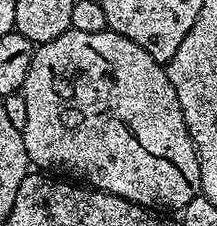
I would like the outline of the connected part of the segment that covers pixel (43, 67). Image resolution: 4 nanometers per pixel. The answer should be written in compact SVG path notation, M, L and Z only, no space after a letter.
M72 30L61 34L57 38L53 38L53 42L45 42L36 47L35 56L29 66L29 74L25 78L21 91L25 98L26 111L25 126L21 131L28 161L34 167L35 164L39 167L36 169L54 170L56 173L66 174L84 185L98 188L99 191L108 192L114 196L120 196L148 210L167 210L163 208L181 210L189 202L193 202L195 196L200 195L201 166L195 153L195 144L191 141L191 135L185 126L185 118L181 114L177 94L167 77L166 67L160 61L154 60L145 50L141 50L141 46L137 46L137 42L129 42L129 38L110 30L97 34L85 34Z

